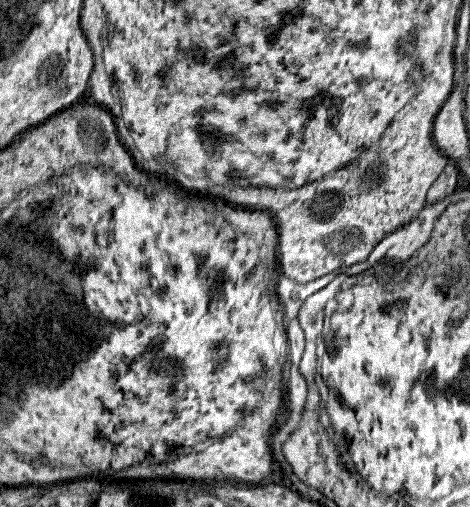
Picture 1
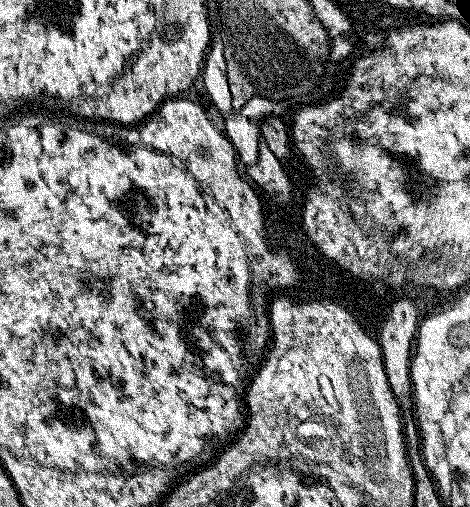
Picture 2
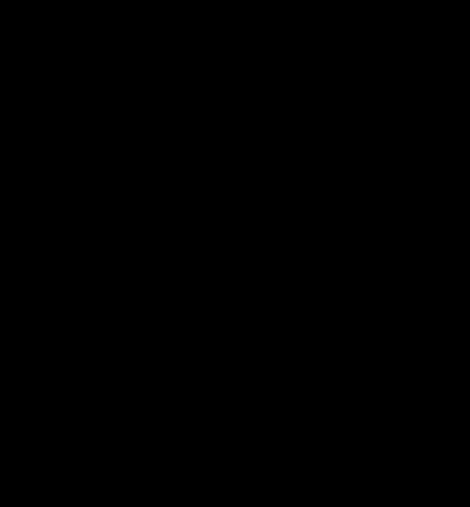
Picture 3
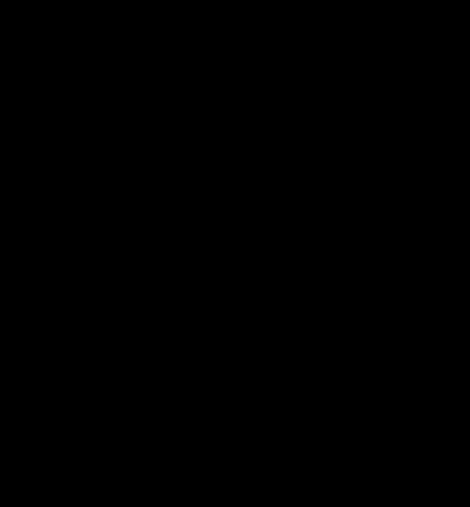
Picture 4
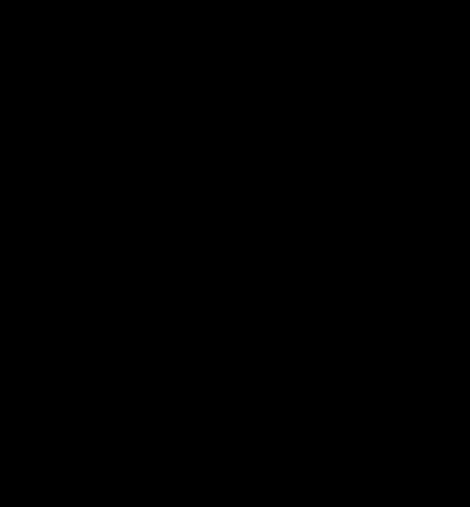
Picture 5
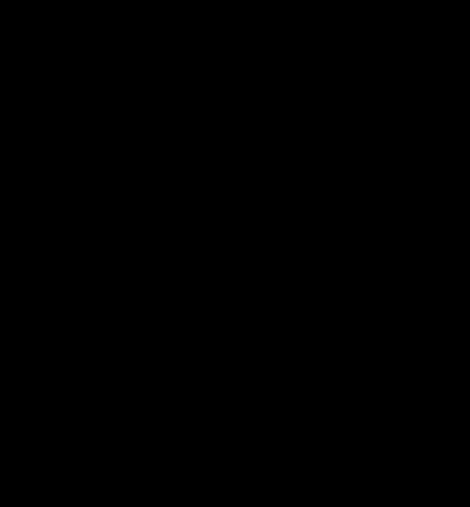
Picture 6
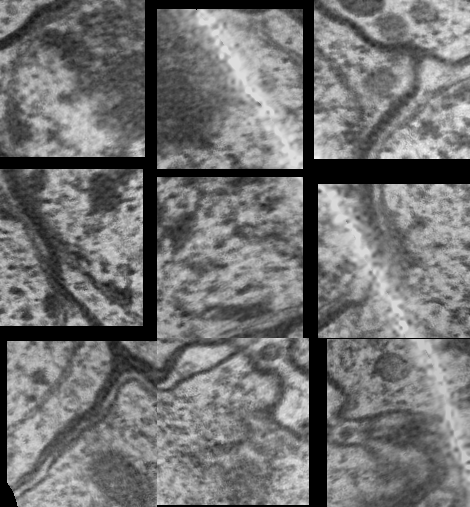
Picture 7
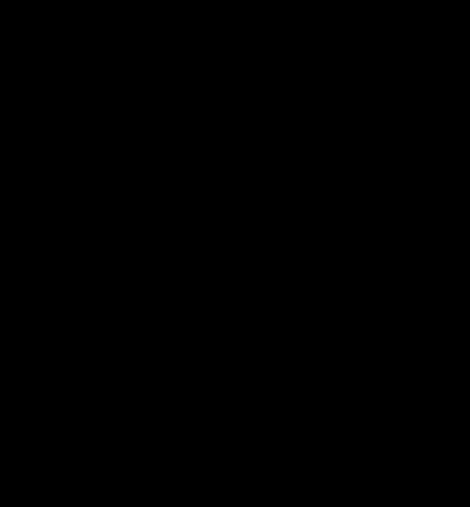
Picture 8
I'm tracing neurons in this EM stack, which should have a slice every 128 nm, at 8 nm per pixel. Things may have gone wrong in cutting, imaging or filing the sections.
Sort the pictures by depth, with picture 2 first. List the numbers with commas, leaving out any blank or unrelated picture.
2, 7, 1

